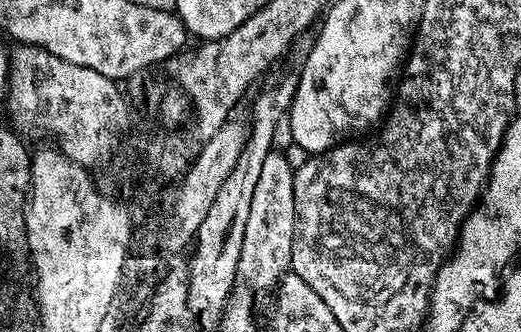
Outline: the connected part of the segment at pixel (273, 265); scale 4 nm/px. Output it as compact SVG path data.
M280 151L267 155L259 174L255 195L251 198L251 211L247 218L247 231L243 235L243 251L239 259L240 284L253 289L271 290L281 277L291 269L291 247L295 235L295 187L294 166Z

